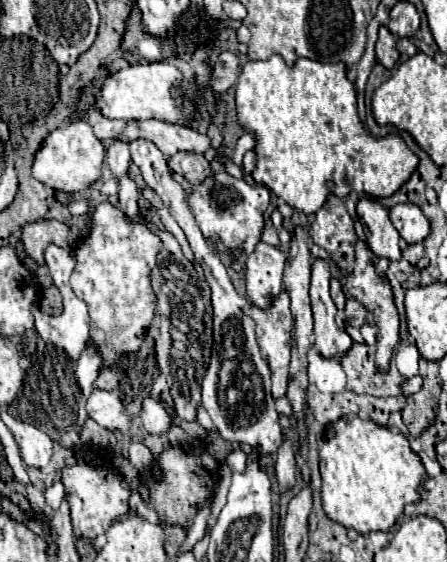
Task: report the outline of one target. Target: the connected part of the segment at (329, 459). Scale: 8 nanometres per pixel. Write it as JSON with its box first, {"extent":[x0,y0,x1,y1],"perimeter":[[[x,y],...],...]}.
{"extent":[318,417,428,535],"perimeter":[[[342,417],[332,425],[332,435],[318,443],[322,451],[319,469],[322,479],[321,499],[324,513],[362,535],[370,531],[388,531],[402,515],[408,503],[420,501],[420,485],[428,479],[420,457],[410,449],[408,439],[360,417]]]}

